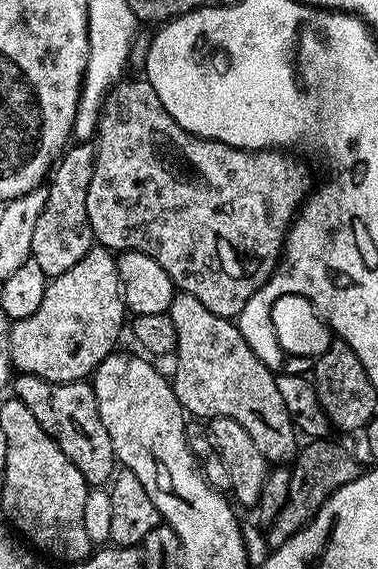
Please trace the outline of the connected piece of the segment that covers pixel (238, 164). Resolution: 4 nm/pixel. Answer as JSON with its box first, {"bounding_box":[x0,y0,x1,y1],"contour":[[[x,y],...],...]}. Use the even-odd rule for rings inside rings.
{"bounding_box":[86,78,313,319],"contour":[[[125,78],[117,83],[105,96],[104,103],[100,106],[100,118],[96,121],[94,136],[96,148],[94,173],[90,177],[90,193],[86,193],[86,213],[90,221],[93,240],[113,253],[137,251],[146,253],[146,257],[154,257],[154,261],[158,261],[158,265],[162,265],[162,269],[166,269],[172,286],[177,292],[190,293],[194,297],[198,297],[198,301],[202,301],[202,305],[206,305],[206,309],[210,309],[210,313],[218,313],[218,317],[223,319],[232,319],[239,316],[246,301],[250,301],[250,297],[254,297],[256,290],[263,283],[267,283],[272,272],[276,270],[278,260],[284,250],[284,240],[288,237],[288,228],[291,227],[306,196],[313,190],[312,175],[308,172],[307,165],[302,160],[295,159],[292,156],[295,154],[289,153],[287,150],[243,151],[213,139],[203,139],[192,135],[186,129],[182,129],[182,125],[178,125],[174,121],[174,117],[170,117],[170,113],[166,113],[162,101],[158,101],[158,93],[154,93],[147,78],[139,78]]]}

